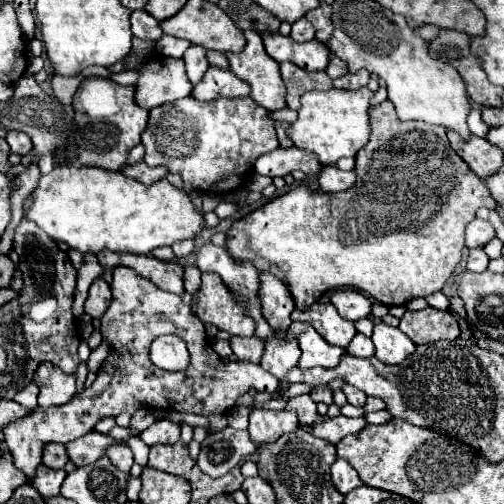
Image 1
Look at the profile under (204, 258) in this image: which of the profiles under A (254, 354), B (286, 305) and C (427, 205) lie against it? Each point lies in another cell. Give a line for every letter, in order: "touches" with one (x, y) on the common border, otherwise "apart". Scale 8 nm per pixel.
A: touches (259, 338)
B: touches (261, 307)
C: touches (234, 258)

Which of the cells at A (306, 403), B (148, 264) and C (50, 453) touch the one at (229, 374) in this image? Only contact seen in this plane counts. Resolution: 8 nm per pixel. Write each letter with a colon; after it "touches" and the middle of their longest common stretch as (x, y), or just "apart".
A: apart
B: touches (149, 280)
C: touches (48, 444)

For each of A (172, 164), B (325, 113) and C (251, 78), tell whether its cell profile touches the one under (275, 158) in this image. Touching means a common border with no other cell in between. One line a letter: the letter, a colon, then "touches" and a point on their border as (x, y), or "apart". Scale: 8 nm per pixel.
A: touches (261, 155)
B: touches (309, 152)
C: apart

